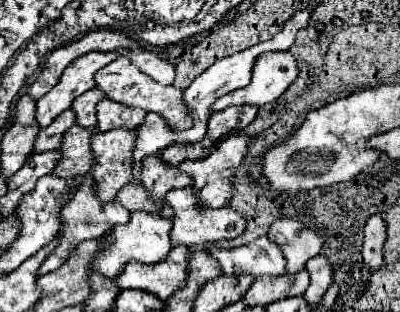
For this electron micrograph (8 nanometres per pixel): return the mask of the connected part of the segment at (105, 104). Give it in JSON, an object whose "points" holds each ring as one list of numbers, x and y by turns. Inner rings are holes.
{"points":[[102,99,98,103,98,127,100,131,110,131,118,127,134,129,142,125,142,119,146,119,146,113,142,109,132,109,122,103,116,103,112,99]]}

